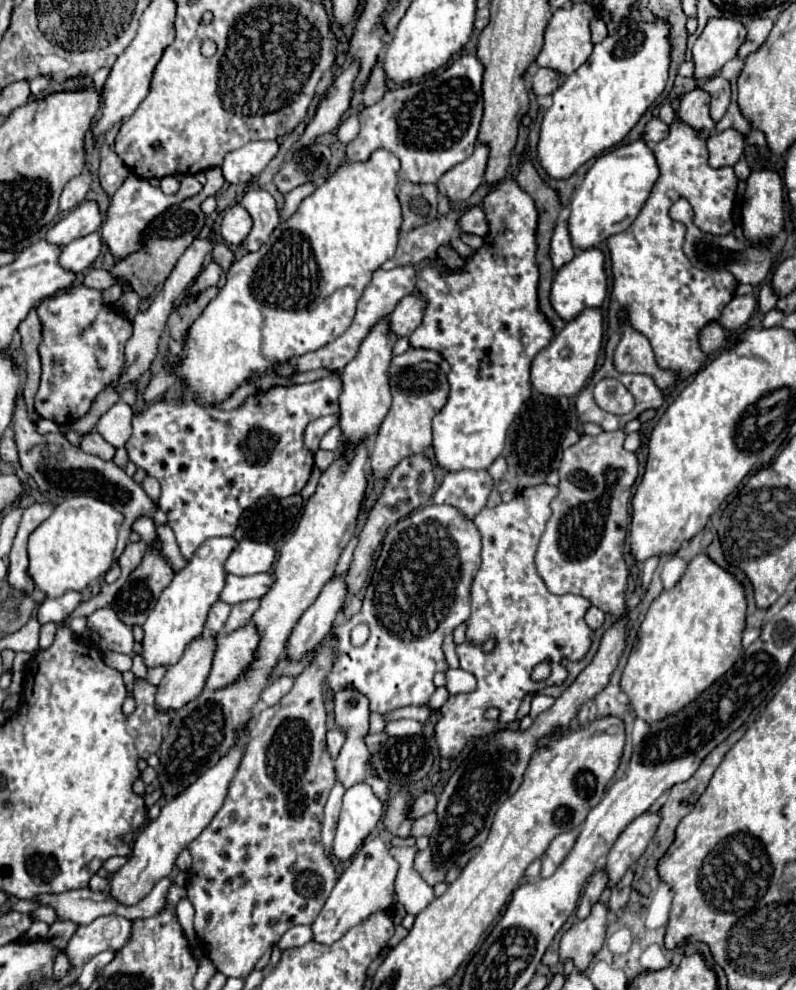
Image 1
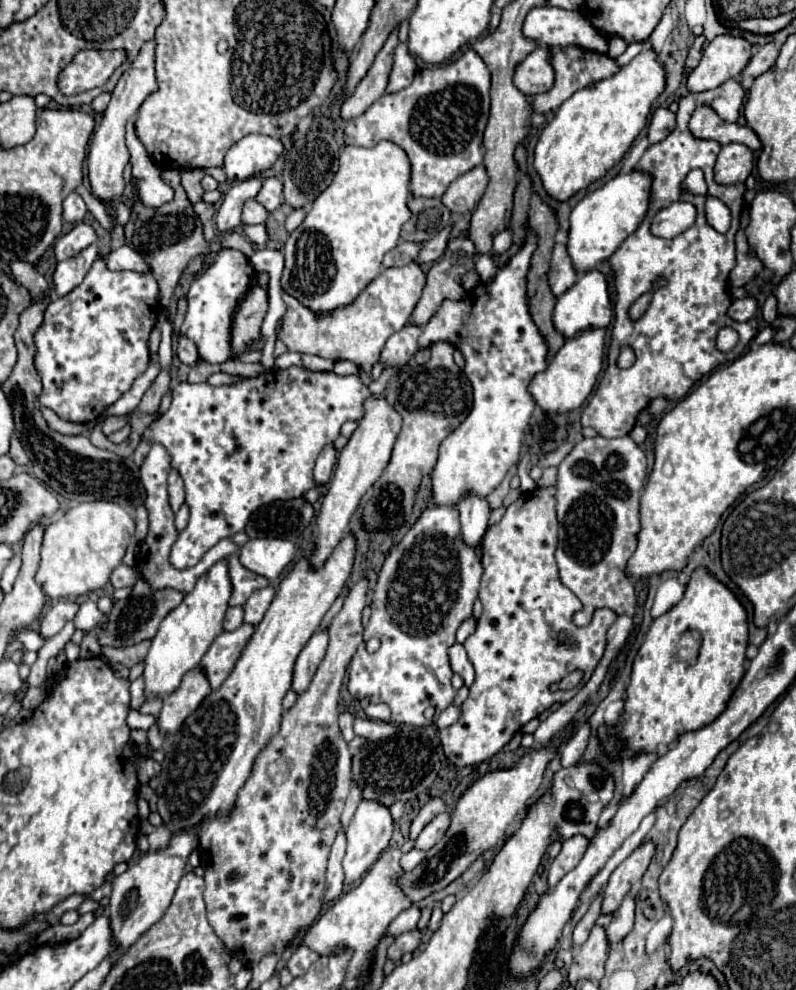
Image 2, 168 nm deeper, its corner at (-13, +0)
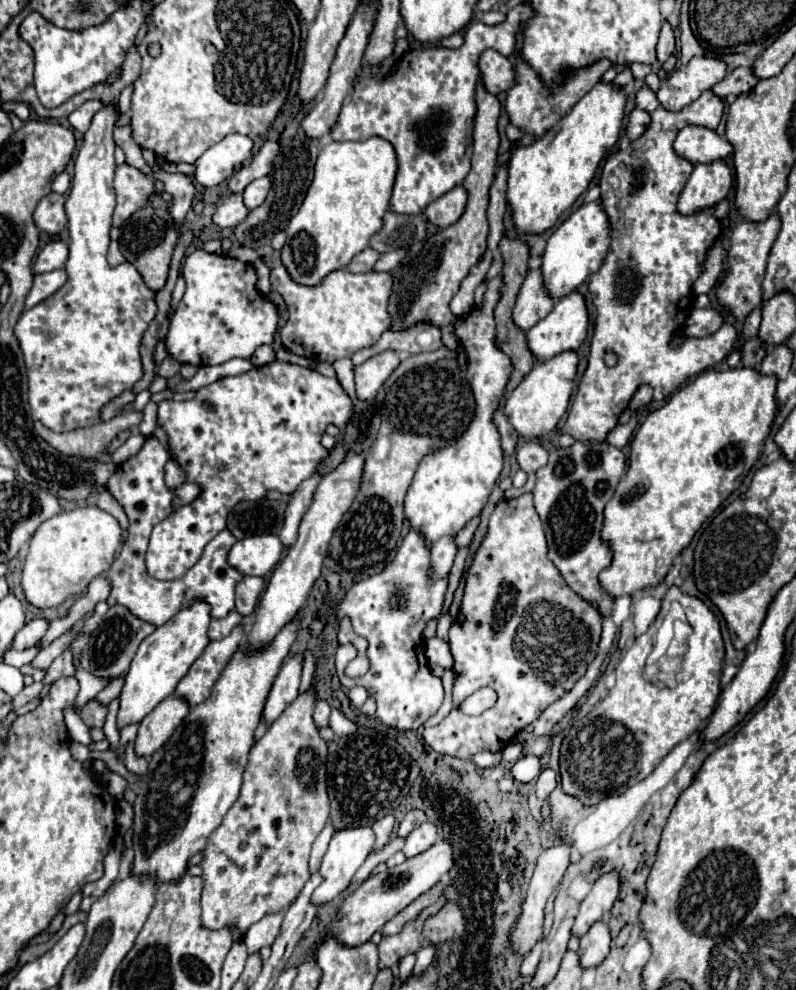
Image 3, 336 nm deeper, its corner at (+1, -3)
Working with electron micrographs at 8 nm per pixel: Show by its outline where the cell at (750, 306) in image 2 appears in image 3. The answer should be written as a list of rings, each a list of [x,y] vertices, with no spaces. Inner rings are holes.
[[[692,309],[684,323],[684,333],[690,337],[706,337],[716,333],[724,325],[724,317],[718,309]]]

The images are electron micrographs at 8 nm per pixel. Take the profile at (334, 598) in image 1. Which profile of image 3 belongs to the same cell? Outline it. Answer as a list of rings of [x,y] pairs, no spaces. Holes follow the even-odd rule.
[[[288,655],[286,657],[286,661],[284,661],[274,685],[272,685],[272,691],[266,699],[266,707],[262,713],[268,723],[272,723],[276,717],[280,717],[280,713],[298,697],[302,663],[304,663],[302,655]]]

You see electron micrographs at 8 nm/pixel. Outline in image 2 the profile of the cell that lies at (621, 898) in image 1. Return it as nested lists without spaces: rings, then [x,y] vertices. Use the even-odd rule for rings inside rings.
[[[626,896],[620,904],[620,908],[614,912],[612,922],[606,926],[606,938],[608,944],[616,944],[626,938],[626,934],[632,930],[634,924],[634,900]]]

